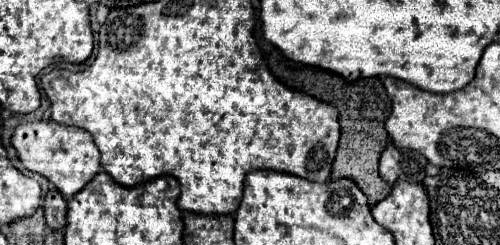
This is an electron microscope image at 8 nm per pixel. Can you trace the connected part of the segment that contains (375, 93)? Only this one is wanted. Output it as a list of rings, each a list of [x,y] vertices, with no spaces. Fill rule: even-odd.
[[[274,48],[268,54],[268,66],[272,68],[272,72],[278,72],[278,78],[284,80],[284,84],[288,84],[290,88],[298,88],[304,90],[324,102],[330,102],[338,108],[340,112],[340,148],[336,150],[336,158],[334,158],[334,166],[332,166],[332,176],[330,178],[350,178],[358,184],[358,188],[366,194],[370,206],[378,204],[380,200],[384,200],[384,196],[390,194],[390,188],[378,174],[378,160],[382,150],[388,144],[388,132],[384,128],[386,118],[390,116],[390,98],[384,90],[384,84],[380,78],[366,78],[362,82],[346,82],[340,80],[338,76],[332,76],[330,72],[322,72],[322,70],[314,70],[314,68],[304,68],[302,64],[294,64],[288,58],[284,58],[284,54]]]

